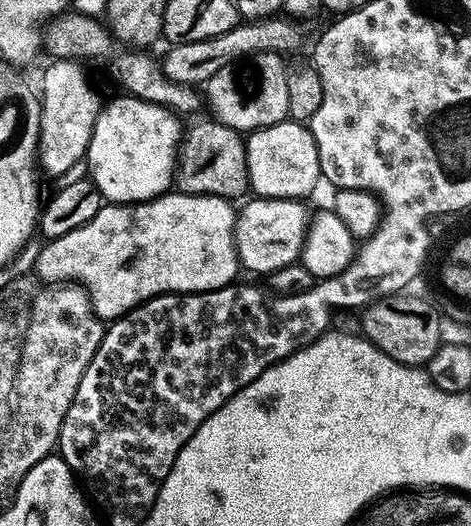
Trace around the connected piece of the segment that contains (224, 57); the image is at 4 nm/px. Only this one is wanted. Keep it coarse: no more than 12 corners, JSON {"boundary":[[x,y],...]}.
{"boundary":[[291,16],[240,21],[177,44],[163,71],[198,87],[252,54],[287,56],[303,42]]}

